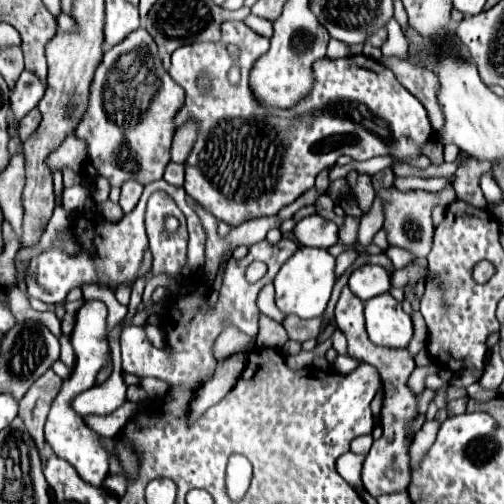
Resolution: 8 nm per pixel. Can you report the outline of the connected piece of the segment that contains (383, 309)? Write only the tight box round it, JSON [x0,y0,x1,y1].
[365,294,413,348]

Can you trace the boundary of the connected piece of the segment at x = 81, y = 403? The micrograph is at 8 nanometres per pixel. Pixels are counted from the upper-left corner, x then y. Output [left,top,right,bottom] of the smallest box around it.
[71,321,127,416]

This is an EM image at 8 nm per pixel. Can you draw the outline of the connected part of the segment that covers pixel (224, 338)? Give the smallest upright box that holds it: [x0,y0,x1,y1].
[215,322,255,360]

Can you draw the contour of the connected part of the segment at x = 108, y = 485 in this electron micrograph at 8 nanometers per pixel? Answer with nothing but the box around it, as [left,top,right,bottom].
[103,476,125,498]

